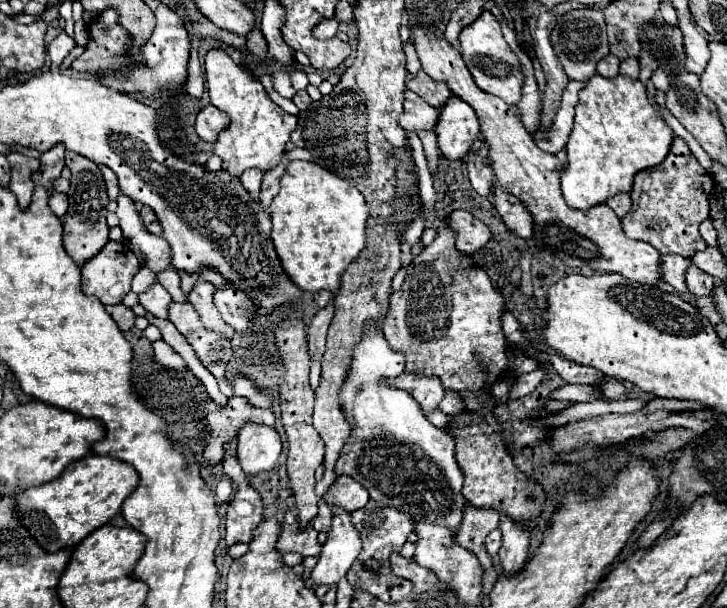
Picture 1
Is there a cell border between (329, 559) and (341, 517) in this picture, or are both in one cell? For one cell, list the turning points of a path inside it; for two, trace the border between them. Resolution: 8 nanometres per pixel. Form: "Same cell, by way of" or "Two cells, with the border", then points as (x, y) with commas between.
Same cell, by way of (347, 523)

